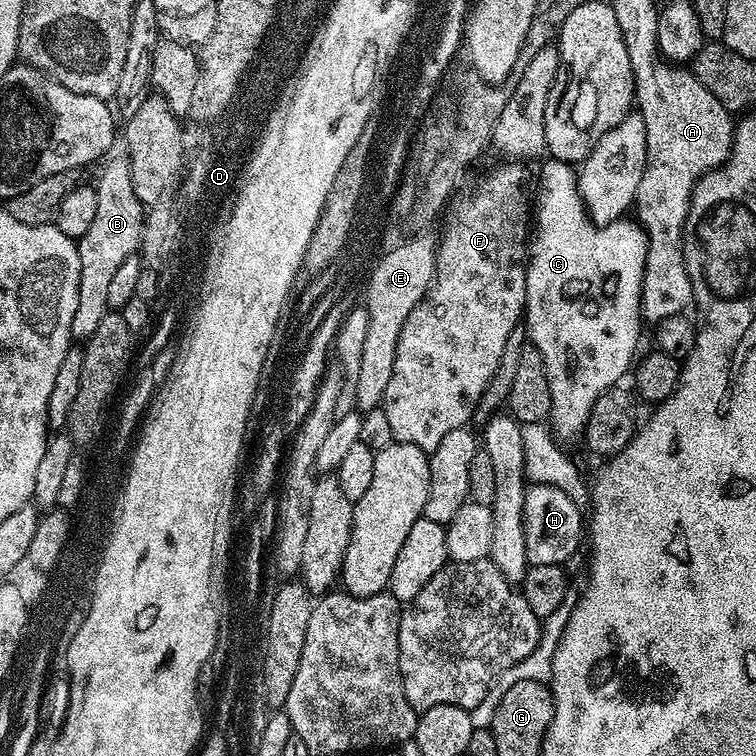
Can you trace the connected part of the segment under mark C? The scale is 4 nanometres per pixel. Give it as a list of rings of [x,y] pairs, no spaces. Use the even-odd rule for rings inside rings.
[[[545,159],[546,162],[540,168],[540,189],[534,192],[534,235],[530,240],[530,255],[526,261],[528,273],[526,274],[526,302],[524,303],[523,321],[527,325],[528,337],[531,347],[536,348],[542,354],[544,365],[546,366],[546,378],[550,382],[552,410],[560,412],[573,412],[577,418],[586,418],[598,402],[598,398],[606,391],[607,388],[619,385],[624,376],[624,371],[633,367],[637,359],[636,339],[640,336],[640,324],[642,317],[640,314],[642,278],[645,272],[646,250],[648,249],[648,240],[645,232],[637,221],[630,218],[621,218],[608,224],[595,224],[589,218],[585,210],[584,200],[580,196],[578,172],[573,165],[568,164],[565,160]],[[565,180],[568,188],[560,192],[560,200],[552,196],[560,188],[560,183]]]

